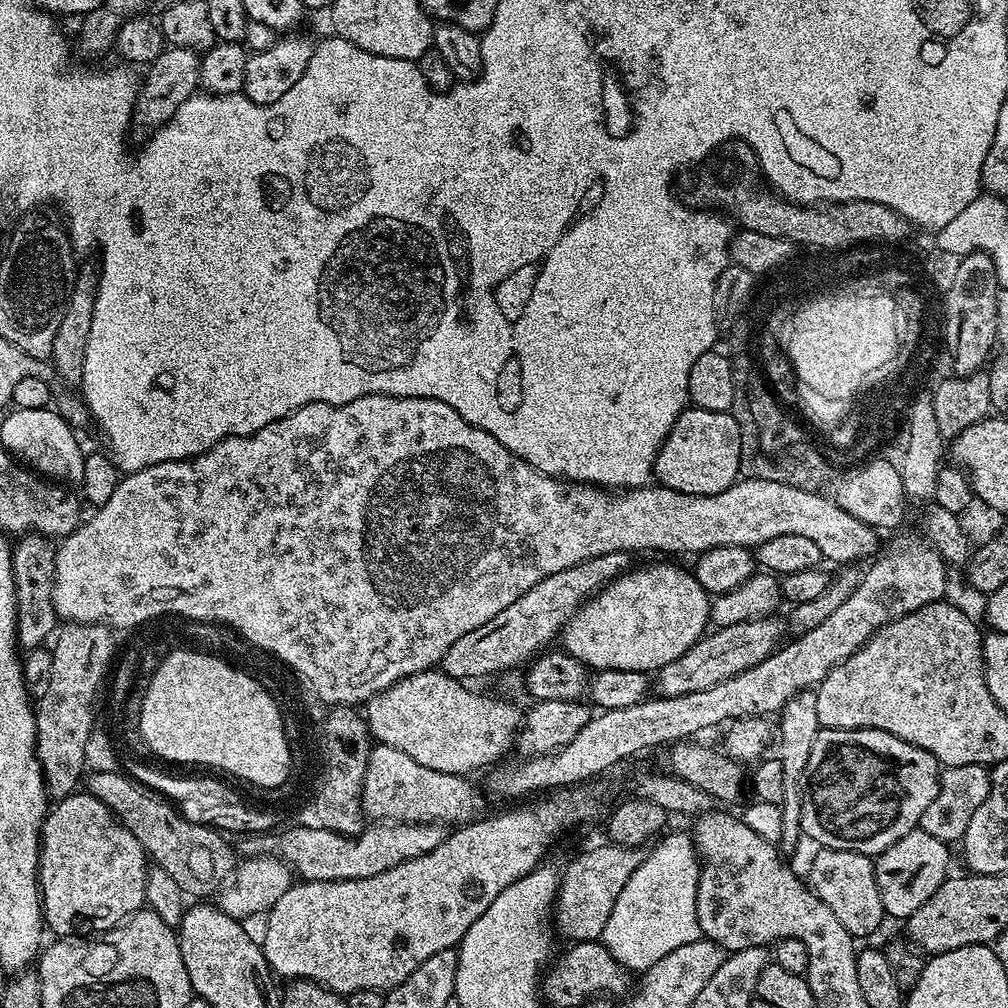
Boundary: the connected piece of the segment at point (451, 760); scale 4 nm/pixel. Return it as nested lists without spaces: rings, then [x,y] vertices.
[[[439,670],[410,674],[365,703],[364,719],[368,731],[377,743],[394,746],[394,750],[402,750],[402,754],[414,758],[414,762],[430,766],[430,770],[438,770],[442,774],[467,777],[472,774],[468,772],[476,772],[484,767],[487,769],[499,756],[513,751],[522,727],[522,712],[504,700],[479,696],[468,688],[471,687],[467,683],[450,678]]]

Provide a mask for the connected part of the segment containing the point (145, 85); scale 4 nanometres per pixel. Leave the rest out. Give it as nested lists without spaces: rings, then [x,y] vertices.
[[[165,47],[152,64],[147,65],[148,72],[139,81],[136,89],[136,102],[132,105],[130,132],[133,137],[147,138],[165,124],[178,110],[183,100],[197,95],[200,88],[200,56],[192,48]]]

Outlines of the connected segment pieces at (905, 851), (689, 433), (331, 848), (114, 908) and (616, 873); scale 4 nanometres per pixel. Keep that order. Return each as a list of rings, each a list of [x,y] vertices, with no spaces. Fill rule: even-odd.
[[[919,827],[910,830],[910,834],[906,834],[906,838],[898,838],[898,842],[894,842],[894,846],[890,846],[875,857],[878,894],[882,894],[882,906],[889,917],[912,916],[914,910],[918,910],[918,906],[922,906],[922,902],[926,902],[926,898],[930,898],[934,894],[934,890],[938,890],[938,886],[942,886],[942,882],[948,879],[950,875],[948,848],[949,845],[945,841],[934,838],[934,834],[926,834],[926,830]]]
[[[685,407],[656,455],[654,476],[663,487],[682,494],[718,494],[741,475],[742,435],[731,412]]]
[[[374,822],[365,825],[363,831],[354,837],[331,832],[328,829],[314,829],[294,824],[294,827],[276,836],[254,834],[245,837],[248,839],[238,844],[238,850],[246,858],[277,855],[303,881],[357,880],[390,870],[410,858],[430,854],[430,850],[442,846],[448,834],[449,829],[439,822],[430,824]]]
[[[77,790],[71,796],[55,801],[44,819],[44,829],[40,831],[40,903],[44,905],[47,931],[53,932],[51,935],[56,938],[109,932],[133,912],[145,907],[149,867],[149,857],[138,838],[134,838],[127,826],[117,820],[107,804],[84,790]]]
[[[603,843],[574,857],[560,876],[554,905],[554,928],[568,942],[603,937],[606,922],[610,922],[610,910],[614,910],[614,902],[618,902],[618,894],[622,894],[626,882],[630,882],[634,870],[638,870],[644,861],[646,852],[643,847],[624,848],[621,844]]]

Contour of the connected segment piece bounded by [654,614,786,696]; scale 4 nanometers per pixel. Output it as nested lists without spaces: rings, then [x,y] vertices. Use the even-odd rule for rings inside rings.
[[[772,614],[759,616],[753,620],[738,622],[734,626],[716,628],[701,636],[698,642],[694,642],[694,646],[690,646],[690,650],[686,650],[686,654],[656,669],[655,695],[677,696],[694,694],[697,690],[710,690],[710,686],[718,686],[718,682],[726,682],[726,678],[734,678],[734,674],[742,674],[750,670],[750,666],[758,666],[758,662],[762,662],[781,647],[780,635],[786,632],[786,628],[781,621],[780,625],[776,618]]]

